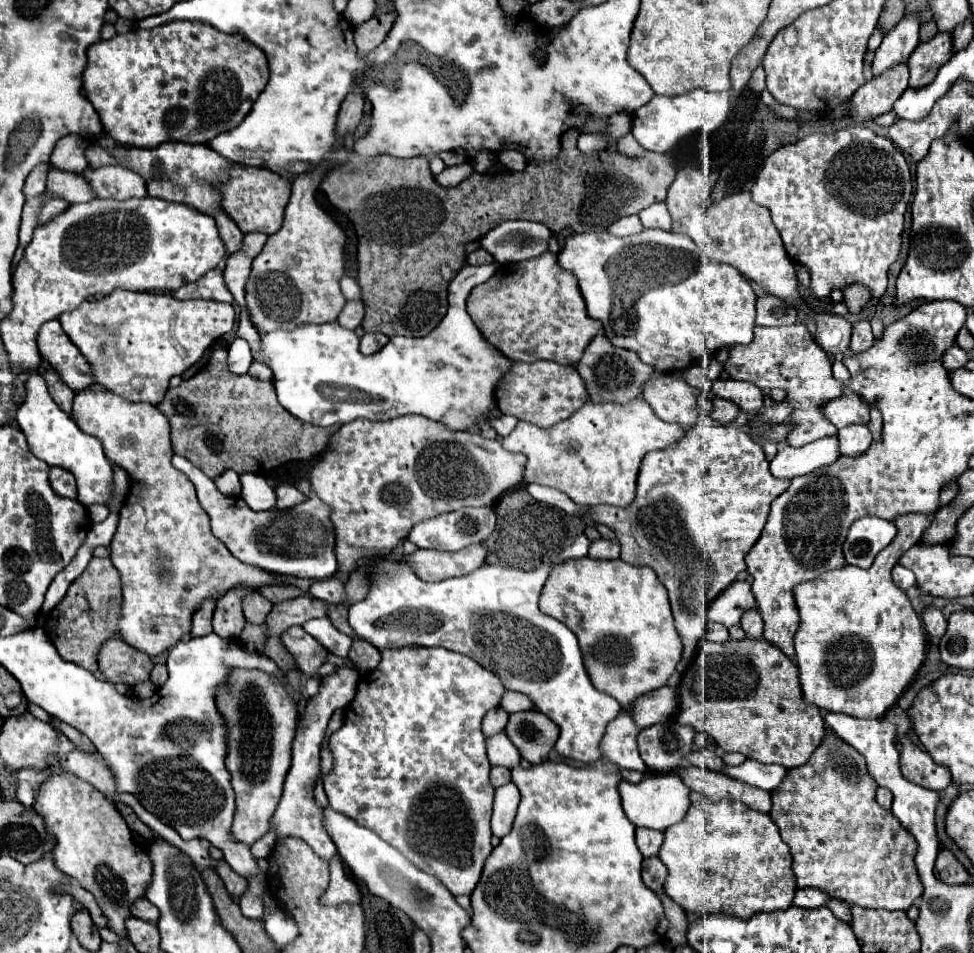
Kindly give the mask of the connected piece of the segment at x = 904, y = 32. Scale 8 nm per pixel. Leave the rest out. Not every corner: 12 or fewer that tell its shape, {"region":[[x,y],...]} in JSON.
{"region":[[907,15],[883,37],[871,63],[879,77],[907,63],[919,45],[919,19]]}

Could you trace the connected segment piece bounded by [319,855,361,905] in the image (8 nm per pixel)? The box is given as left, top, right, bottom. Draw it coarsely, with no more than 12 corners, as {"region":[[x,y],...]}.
{"region":[[339,855],[329,861],[331,883],[321,905],[359,903],[359,889],[343,873]]}

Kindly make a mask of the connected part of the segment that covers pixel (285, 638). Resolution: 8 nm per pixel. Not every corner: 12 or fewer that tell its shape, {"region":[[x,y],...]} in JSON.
{"region":[[289,627],[281,643],[297,669],[315,677],[327,649],[303,627]]}

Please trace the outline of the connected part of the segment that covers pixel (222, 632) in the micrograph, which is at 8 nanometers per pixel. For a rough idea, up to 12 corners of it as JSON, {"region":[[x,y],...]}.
{"region":[[247,589],[225,593],[215,607],[213,633],[233,639],[243,631],[241,599]]}

